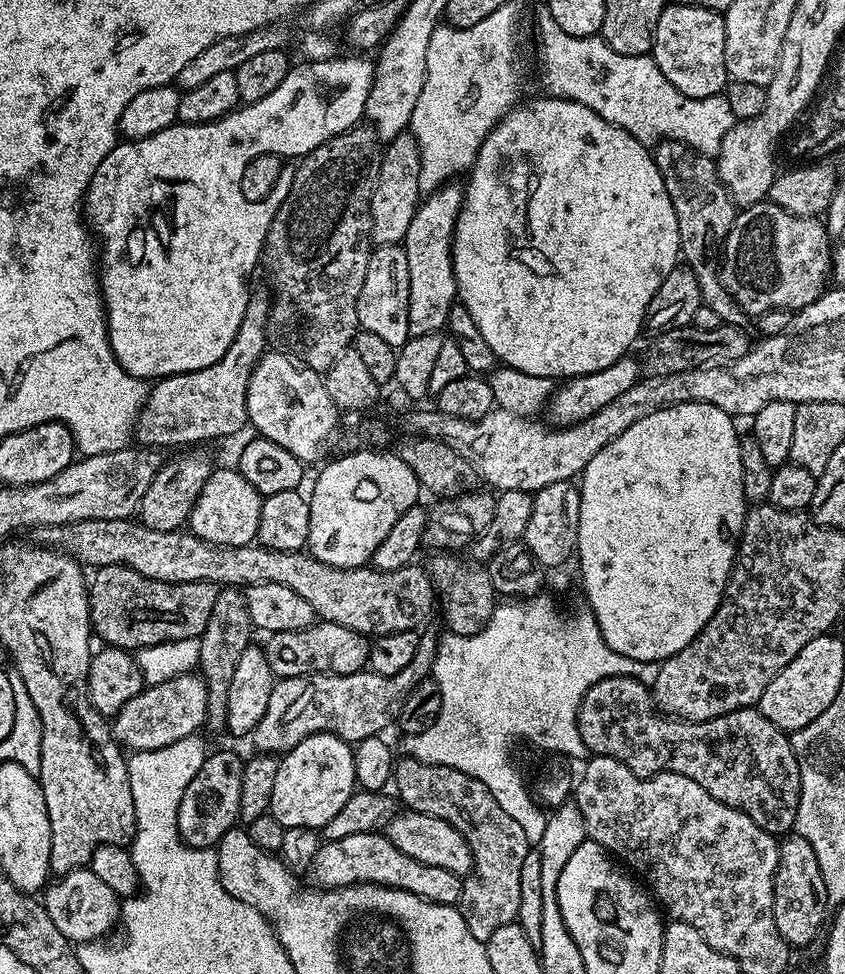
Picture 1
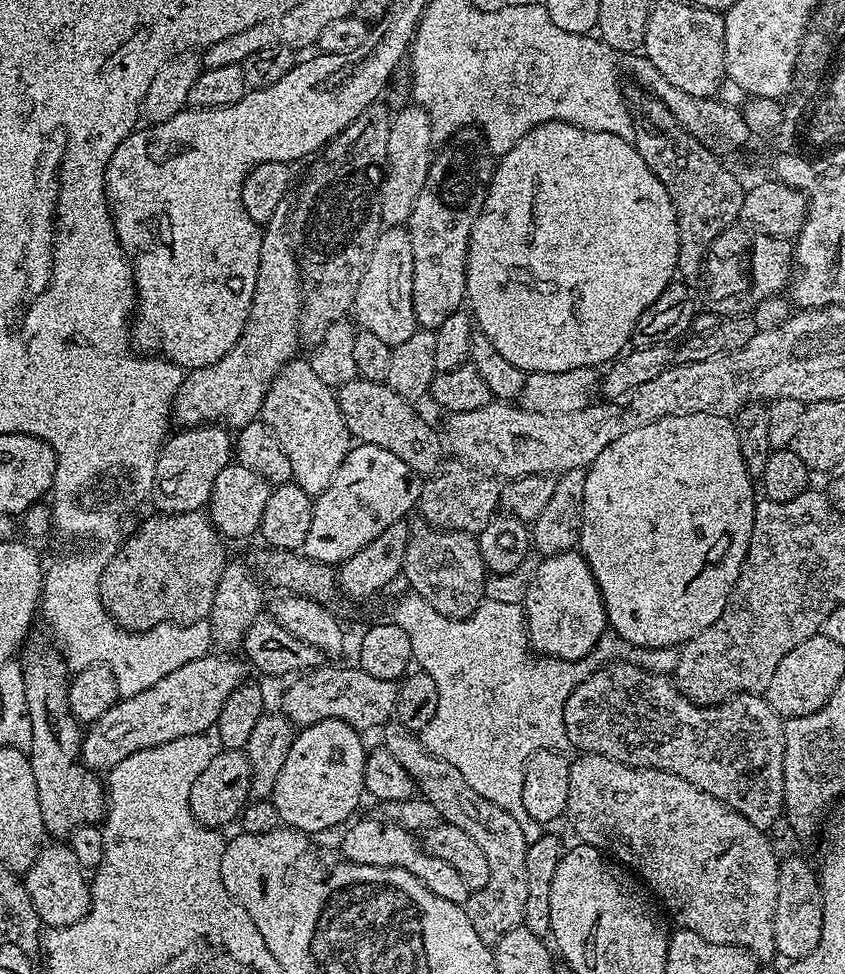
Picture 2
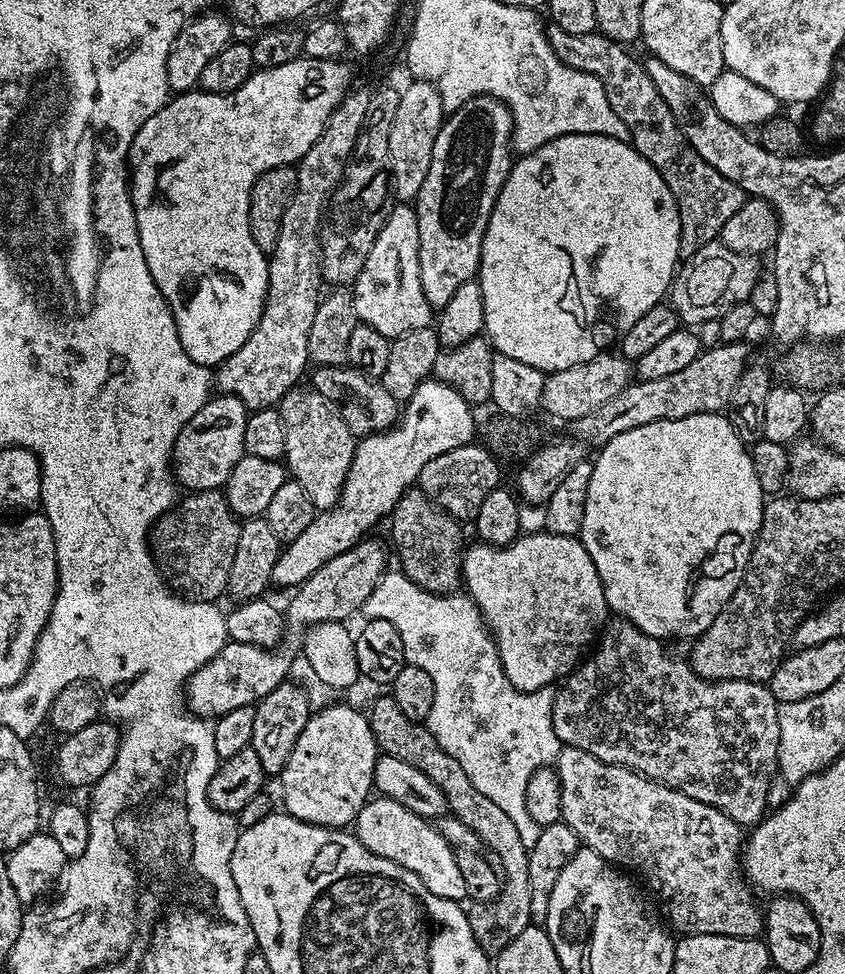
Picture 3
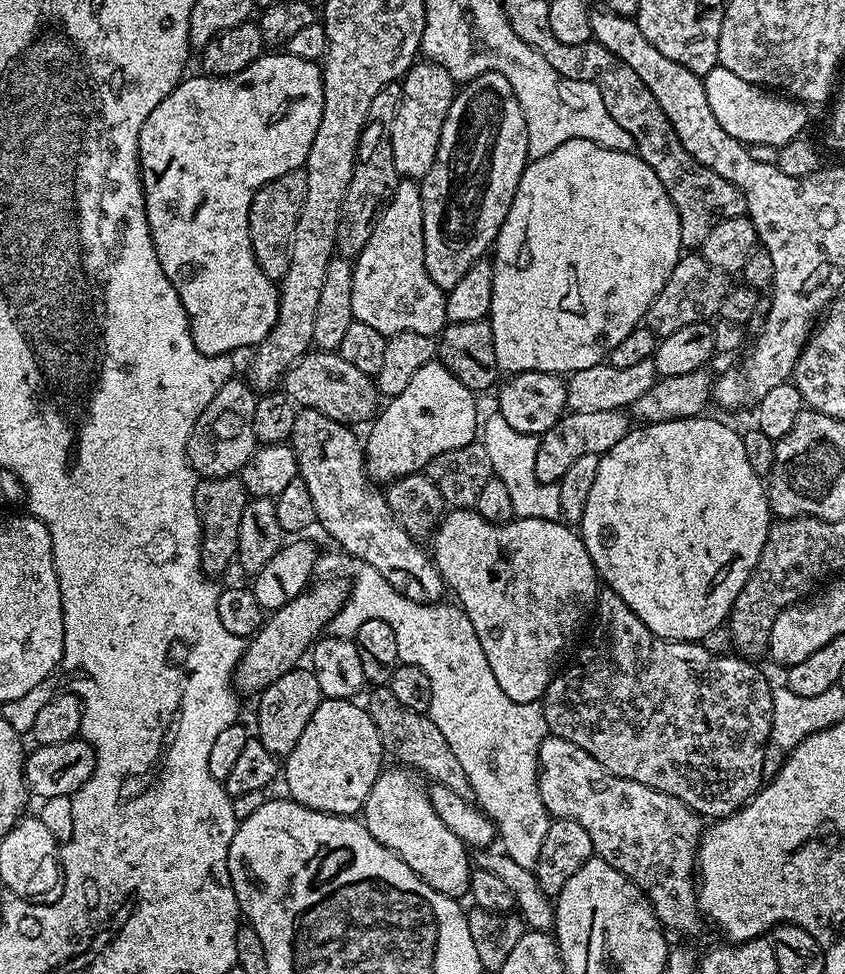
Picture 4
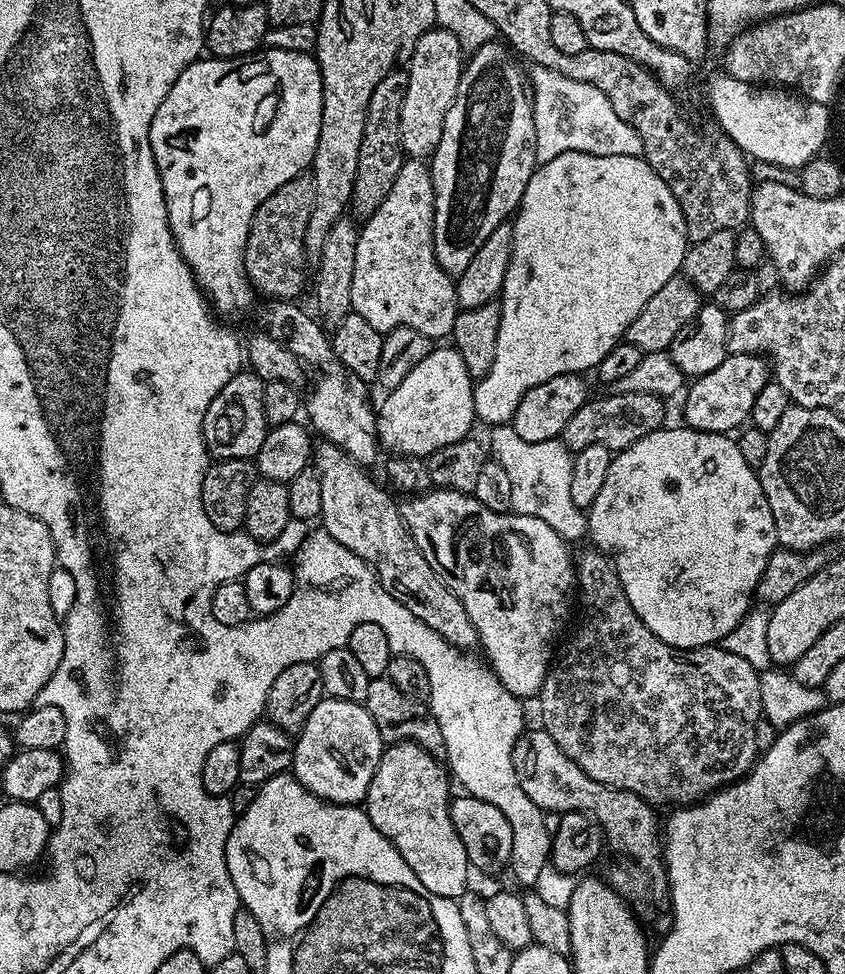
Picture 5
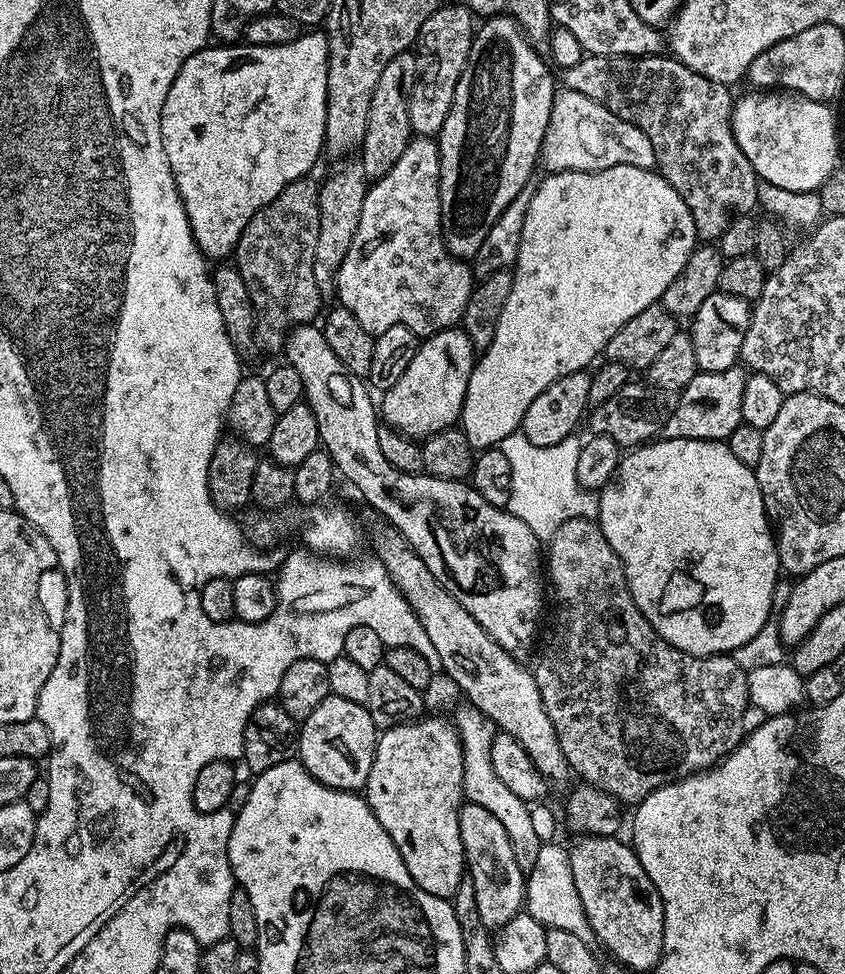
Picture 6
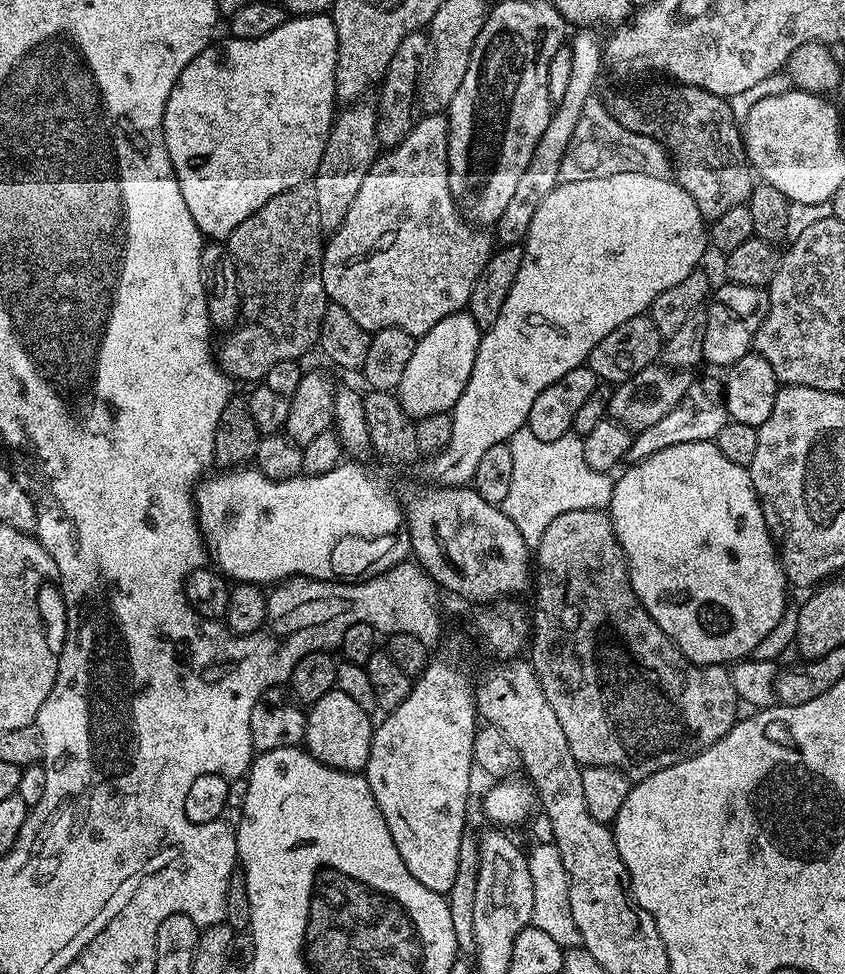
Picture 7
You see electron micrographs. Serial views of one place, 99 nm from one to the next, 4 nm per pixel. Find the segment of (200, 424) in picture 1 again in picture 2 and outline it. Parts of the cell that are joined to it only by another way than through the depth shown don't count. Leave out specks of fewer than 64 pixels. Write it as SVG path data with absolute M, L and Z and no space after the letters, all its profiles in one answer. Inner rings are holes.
M282 203L278 210L274 210L274 218L270 218L263 229L258 250L258 278L246 326L242 326L238 342L234 342L234 346L222 354L218 362L193 368L185 375L176 395L176 403L172 405L175 423L180 423L177 425L195 426L219 422L232 430L244 428L259 417L266 390L276 375L297 355L296 347L302 343L302 285L300 263L296 260L289 233L285 231L289 216L289 205Z

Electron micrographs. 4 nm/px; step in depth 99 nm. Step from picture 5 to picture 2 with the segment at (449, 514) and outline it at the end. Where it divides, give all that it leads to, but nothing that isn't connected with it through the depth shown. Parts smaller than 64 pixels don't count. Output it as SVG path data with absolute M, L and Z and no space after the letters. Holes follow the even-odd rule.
M579 551L557 552L554 556L544 556L541 561L536 572L536 592L528 592L522 599L531 651L553 660L582 660L596 649L596 643L608 628L608 615L604 609L604 599L600 596L600 587L596 585L594 574Z

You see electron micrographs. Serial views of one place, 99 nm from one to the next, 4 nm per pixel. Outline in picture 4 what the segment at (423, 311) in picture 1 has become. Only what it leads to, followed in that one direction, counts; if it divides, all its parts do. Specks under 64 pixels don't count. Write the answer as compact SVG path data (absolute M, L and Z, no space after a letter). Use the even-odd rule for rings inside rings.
M484 72L467 81L457 91L446 114L434 166L430 166L424 179L419 181L426 274L430 274L434 286L445 290L458 286L462 274L495 245L496 235L510 210L510 202L514 202L514 190L518 190L518 182L529 159L526 118L514 94L514 86L497 72Z

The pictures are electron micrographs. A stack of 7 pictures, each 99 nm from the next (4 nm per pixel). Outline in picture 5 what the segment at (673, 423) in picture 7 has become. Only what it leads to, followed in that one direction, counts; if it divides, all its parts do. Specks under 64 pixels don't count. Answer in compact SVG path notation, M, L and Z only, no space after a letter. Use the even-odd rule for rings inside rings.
M730 354L724 359L722 366L710 370L710 374L695 377L687 385L683 393L683 396L685 395L683 423L687 427L703 432L735 433L741 426L749 423L754 402L758 399L758 390L762 390L762 386L769 382L770 364L763 355Z

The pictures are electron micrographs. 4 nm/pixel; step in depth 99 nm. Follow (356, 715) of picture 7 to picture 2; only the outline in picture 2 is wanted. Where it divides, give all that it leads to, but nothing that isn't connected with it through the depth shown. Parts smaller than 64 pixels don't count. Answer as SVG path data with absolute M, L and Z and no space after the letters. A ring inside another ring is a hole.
M323 720L301 727L295 733L290 754L286 754L282 774L278 774L270 797L281 825L305 834L317 834L327 828L339 829L353 819L352 811L359 806L360 796L365 795L366 747L360 736L357 729L341 720Z

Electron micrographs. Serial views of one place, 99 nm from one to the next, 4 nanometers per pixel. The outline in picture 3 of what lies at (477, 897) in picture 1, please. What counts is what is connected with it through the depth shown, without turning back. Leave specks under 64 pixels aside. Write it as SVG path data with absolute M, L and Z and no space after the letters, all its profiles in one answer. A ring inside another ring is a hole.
M384 694L373 702L370 723L377 749L385 756L402 758L402 762L410 762L410 766L422 770L422 774L426 774L426 778L430 778L430 782L434 782L434 786L438 786L438 790L446 794L449 813L466 822L466 826L470 826L470 830L478 834L481 845L485 849L489 848L487 851L494 857L502 873L500 893L484 904L473 903L472 908L467 909L467 914L470 930L474 930L478 946L488 953L489 957L495 958L503 948L510 946L510 942L514 942L514 938L518 938L518 934L522 934L522 930L532 924L529 848L522 846L522 838L519 837L518 830L514 830L514 822L510 822L505 812L496 803L490 802L486 794L474 790L474 782L466 778L466 770L462 770L462 766L454 762L454 758L450 758L450 754L442 750L442 746L438 746L427 723L406 718L406 714L398 710L398 702L394 702L392 695Z

